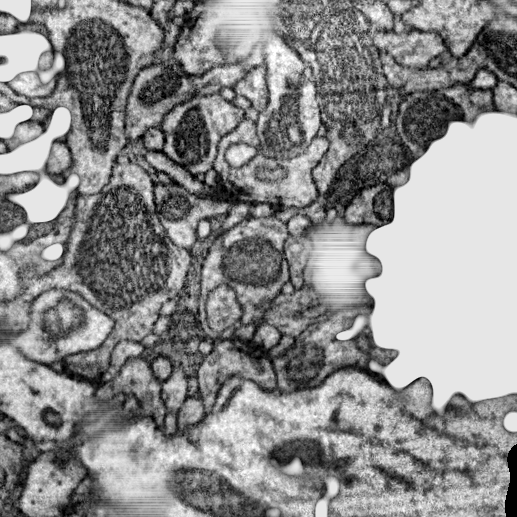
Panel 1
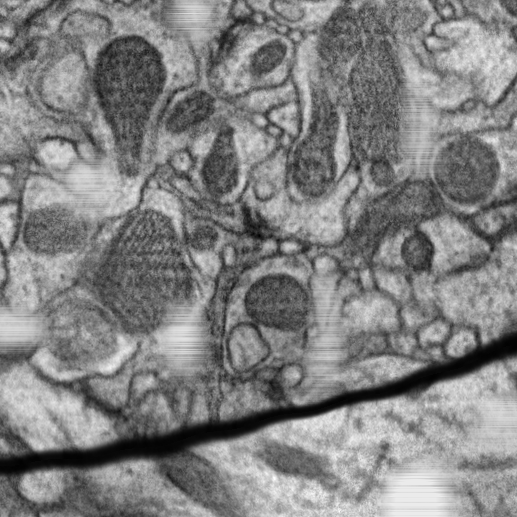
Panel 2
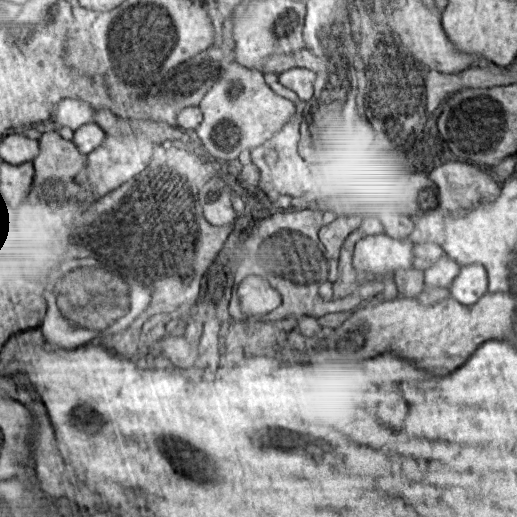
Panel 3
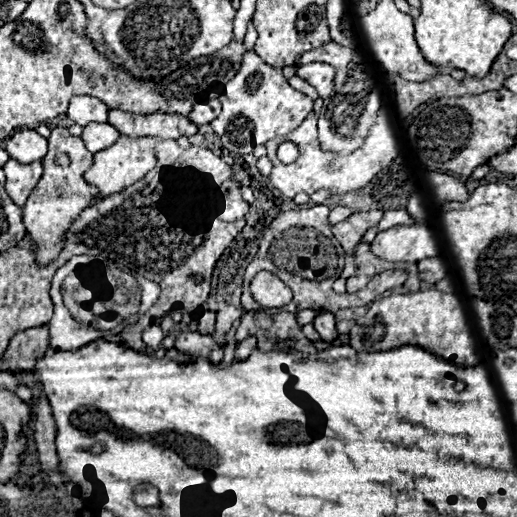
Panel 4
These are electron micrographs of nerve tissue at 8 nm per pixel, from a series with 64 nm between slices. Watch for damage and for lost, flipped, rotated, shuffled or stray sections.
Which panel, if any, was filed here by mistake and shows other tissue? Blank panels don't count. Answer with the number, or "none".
none

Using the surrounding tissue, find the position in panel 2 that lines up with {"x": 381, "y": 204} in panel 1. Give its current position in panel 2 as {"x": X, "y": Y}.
{"x": 410, "y": 254}

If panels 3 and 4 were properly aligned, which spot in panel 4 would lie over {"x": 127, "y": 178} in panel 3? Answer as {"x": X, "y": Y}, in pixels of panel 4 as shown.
{"x": 138, "y": 175}

